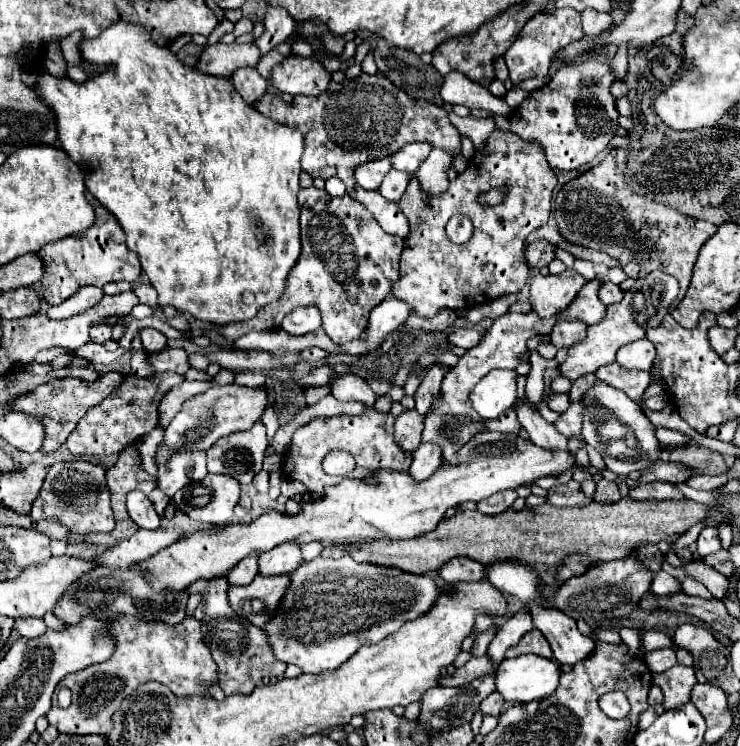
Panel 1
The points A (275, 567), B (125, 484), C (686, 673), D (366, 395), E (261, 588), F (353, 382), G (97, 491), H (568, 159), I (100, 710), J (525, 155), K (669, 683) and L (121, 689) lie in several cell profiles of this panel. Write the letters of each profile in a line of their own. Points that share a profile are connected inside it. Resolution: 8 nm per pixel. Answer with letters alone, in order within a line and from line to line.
A
B
C K
D F
E
G
H
I L
J

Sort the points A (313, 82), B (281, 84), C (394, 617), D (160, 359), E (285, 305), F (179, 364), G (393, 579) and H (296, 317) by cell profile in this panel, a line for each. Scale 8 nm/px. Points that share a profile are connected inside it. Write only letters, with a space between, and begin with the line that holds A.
A B
C G
D F
E
H

